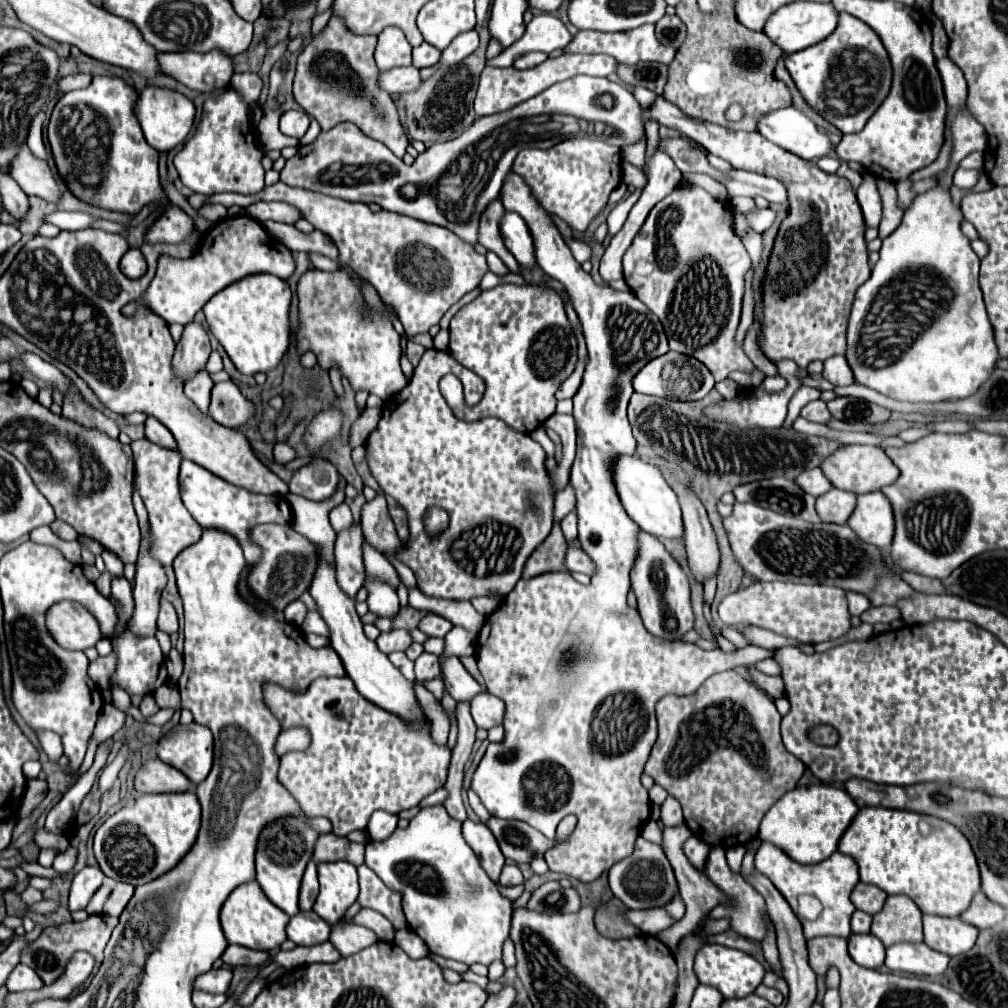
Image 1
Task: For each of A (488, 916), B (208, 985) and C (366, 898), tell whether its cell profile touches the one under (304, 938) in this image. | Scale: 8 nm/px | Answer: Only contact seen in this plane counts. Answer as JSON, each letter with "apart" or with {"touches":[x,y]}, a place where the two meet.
{"A":"apart","B":"apart","C":"apart"}

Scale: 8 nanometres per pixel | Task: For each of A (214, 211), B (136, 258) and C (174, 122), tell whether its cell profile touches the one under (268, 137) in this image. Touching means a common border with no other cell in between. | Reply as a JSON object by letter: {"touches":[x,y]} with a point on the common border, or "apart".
{"A":"apart","B":"apart","C":"apart"}

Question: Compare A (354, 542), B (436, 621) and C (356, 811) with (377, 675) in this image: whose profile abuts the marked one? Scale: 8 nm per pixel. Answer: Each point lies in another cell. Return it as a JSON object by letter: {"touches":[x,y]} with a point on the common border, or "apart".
{"A":{"touches":[338,583]},"B":"apart","C":{"touches":[379,705]}}

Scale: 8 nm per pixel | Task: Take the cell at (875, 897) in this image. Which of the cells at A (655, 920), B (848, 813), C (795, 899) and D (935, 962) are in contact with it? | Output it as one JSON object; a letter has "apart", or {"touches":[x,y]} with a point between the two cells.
{"A":"apart","B":"apart","C":{"touches":[850,896]},"D":"apart"}

